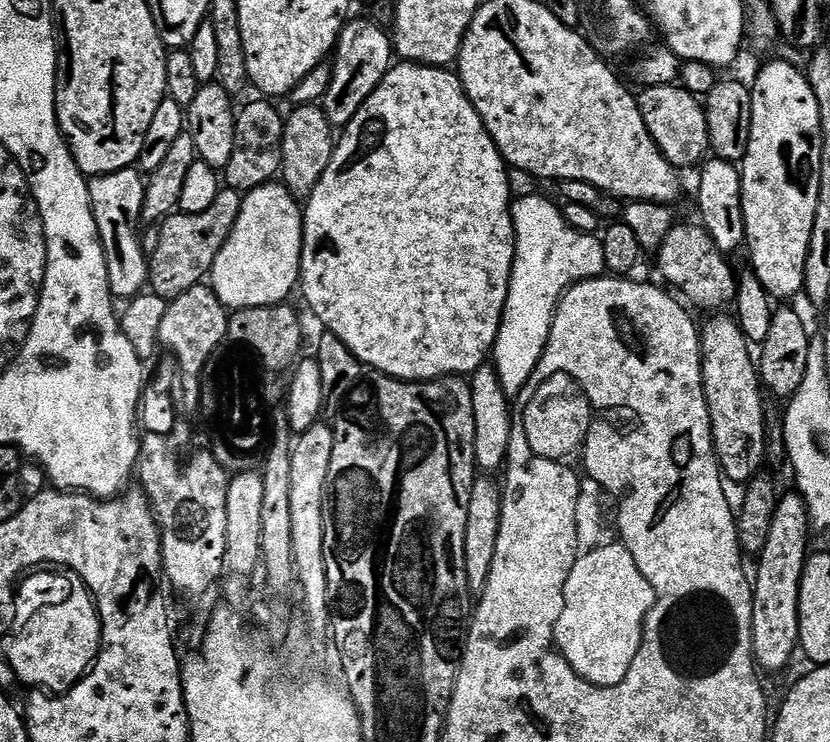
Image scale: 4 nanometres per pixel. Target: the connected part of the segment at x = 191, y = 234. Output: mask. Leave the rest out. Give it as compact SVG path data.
M225 187L202 214L180 212L169 215L159 225L160 241L157 242L156 249L150 252L148 266L150 288L158 295L165 296L165 301L171 302L186 290L197 287L203 281L200 279L203 276L205 279L211 273L214 258L220 253L220 247L228 240L232 227L236 225L241 199L241 193Z

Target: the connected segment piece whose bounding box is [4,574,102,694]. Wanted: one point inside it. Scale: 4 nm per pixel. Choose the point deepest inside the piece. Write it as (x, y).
(57, 659)

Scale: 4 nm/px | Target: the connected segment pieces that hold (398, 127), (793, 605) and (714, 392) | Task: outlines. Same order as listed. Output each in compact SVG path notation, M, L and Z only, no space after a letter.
M400 62L389 68L384 80L372 91L370 98L354 114L354 118L349 124L343 125L338 139L332 149L332 157L329 165L326 166L320 181L312 188L312 192L306 197L306 203L302 208L302 219L304 221L304 237L302 238L302 250L300 251L300 278L298 281L299 291L304 291L304 300L312 307L312 312L325 324L327 331L331 335L337 336L349 350L356 355L356 359L361 365L369 369L383 372L386 376L392 376L396 380L407 380L409 382L423 382L425 380L438 380L441 378L460 378L465 374L471 374L481 367L489 359L492 347L496 345L496 335L500 329L500 320L504 316L504 303L508 297L508 279L512 277L512 263L516 257L516 231L512 225L512 210L510 199L508 200L508 172L509 169L504 163L504 158L497 150L496 144L492 141L492 135L484 129L484 123L476 107L470 102L470 98L464 93L464 88L460 84L460 77L455 71L444 66L425 66L423 64L413 64L411 62Z
M791 494L792 496L781 495L776 505L776 513L772 519L772 525L768 531L768 537L764 543L764 549L758 553L758 561L760 565L756 568L756 584L754 580L754 587L752 588L752 658L757 669L768 672L780 672L792 660L792 655L797 655L798 645L800 642L800 579L804 573L804 561L809 555L808 549L808 532L810 533L810 525L808 522L808 511L804 508L804 501L800 499L799 495Z
M731 319L724 320L721 324L703 325L702 335L700 337L700 350L702 353L702 367L704 370L704 397L708 403L708 413L712 416L712 443L715 447L718 457L718 463L722 469L723 475L729 481L743 485L745 482L752 479L761 471L760 463L764 460L764 400L760 397L762 395L762 385L758 379L757 365L754 363L754 356L748 353L748 340L744 337L745 329L740 324L733 322Z

